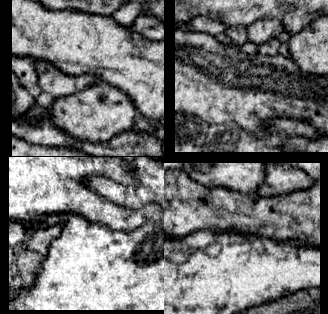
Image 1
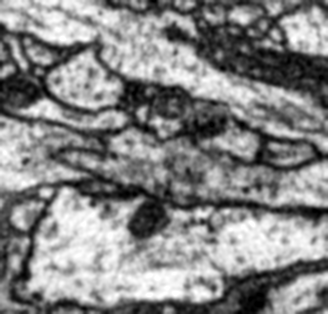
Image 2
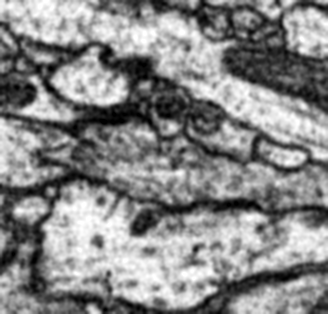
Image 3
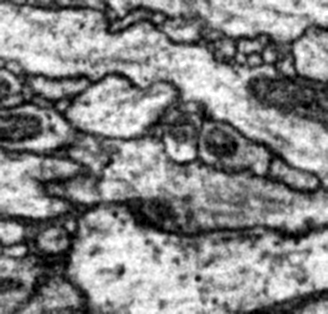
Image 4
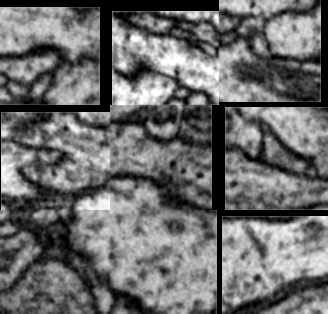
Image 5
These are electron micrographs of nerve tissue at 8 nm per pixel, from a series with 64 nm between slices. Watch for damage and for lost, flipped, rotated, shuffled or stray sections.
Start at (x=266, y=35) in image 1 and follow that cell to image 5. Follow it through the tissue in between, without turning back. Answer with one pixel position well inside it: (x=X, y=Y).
(x=219, y=23)

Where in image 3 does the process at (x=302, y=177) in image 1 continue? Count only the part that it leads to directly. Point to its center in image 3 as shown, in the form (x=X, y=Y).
(x=286, y=159)

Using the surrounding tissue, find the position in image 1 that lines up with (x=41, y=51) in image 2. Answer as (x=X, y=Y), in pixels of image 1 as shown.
(x=52, y=80)

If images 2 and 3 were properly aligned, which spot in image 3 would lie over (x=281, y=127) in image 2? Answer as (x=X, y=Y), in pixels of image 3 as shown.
(x=281, y=132)

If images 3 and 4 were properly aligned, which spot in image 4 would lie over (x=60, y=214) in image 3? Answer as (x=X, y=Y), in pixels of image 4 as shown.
(x=79, y=246)

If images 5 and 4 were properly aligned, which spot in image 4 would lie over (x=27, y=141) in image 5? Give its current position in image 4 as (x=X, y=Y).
(x=39, y=155)

